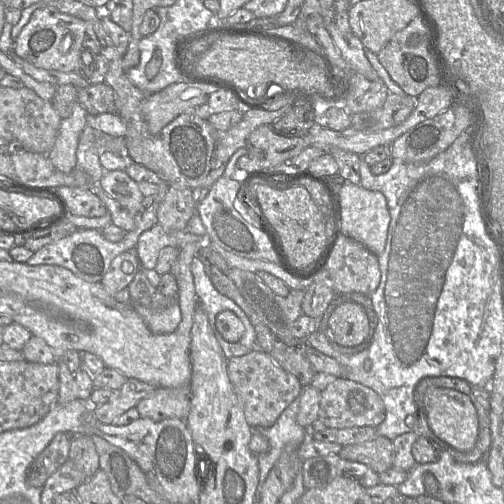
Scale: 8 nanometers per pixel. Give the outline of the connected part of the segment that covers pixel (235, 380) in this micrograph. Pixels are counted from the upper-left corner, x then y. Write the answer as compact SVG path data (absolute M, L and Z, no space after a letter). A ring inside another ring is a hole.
M253 350L243 356L228 359L227 371L245 419L252 428L272 426L303 389L294 375L277 365L268 354L261 350Z

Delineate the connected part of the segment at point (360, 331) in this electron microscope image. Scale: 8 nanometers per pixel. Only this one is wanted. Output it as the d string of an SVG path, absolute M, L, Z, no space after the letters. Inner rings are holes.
M353 301L336 306L328 318L327 325L334 340L344 347L357 346L369 334L369 319L364 307Z

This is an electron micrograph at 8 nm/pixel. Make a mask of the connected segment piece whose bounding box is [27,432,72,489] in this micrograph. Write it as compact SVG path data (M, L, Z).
M63 432L54 436L48 446L31 464L27 473L29 485L42 489L47 479L68 460L71 437Z

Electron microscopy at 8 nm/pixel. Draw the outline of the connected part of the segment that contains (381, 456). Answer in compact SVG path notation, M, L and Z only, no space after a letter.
M381 435L360 444L342 446L338 455L349 461L363 463L376 473L393 467L392 440Z

